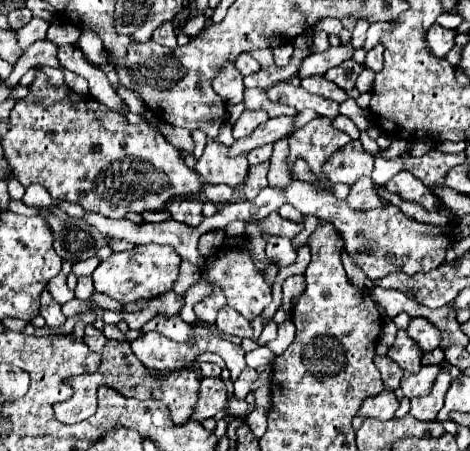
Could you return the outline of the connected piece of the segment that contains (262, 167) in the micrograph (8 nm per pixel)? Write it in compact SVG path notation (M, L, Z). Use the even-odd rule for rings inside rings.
M269 162L251 166L251 170L247 174L247 182L243 186L247 200L253 200L259 194L259 190L263 190L267 186L267 170L269 170Z

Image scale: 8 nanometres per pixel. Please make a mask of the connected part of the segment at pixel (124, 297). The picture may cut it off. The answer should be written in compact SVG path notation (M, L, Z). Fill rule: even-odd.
M145 244L125 252L113 252L107 260L103 260L97 270L93 272L95 290L115 298L121 304L131 304L141 298L155 298L165 294L173 288L181 266L181 256L173 250L173 246L159 246L159 244Z

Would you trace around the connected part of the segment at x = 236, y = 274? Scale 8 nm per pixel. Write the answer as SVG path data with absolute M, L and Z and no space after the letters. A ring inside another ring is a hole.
M225 246L225 250L217 250L213 256L213 263L206 265L209 280L217 286L221 286L227 306L235 308L239 314L243 314L247 320L257 318L263 308L271 302L271 286L263 280L263 274L255 272L255 266L247 254L241 250L231 250L231 246Z

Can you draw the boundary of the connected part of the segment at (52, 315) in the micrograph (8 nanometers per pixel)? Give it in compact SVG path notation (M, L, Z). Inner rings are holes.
M45 290L41 294L41 316L45 318L47 326L51 326L51 328L63 326L63 322L65 322L65 316L61 312L61 306L51 298L49 290Z

